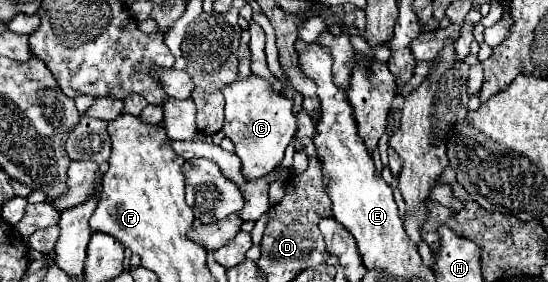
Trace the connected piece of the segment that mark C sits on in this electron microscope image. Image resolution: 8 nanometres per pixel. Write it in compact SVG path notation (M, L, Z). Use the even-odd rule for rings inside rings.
M248 75L222 89L226 99L224 133L234 141L234 151L242 159L242 175L246 179L260 179L268 175L282 159L290 139L296 135L296 115L292 113L292 99L278 95L260 75Z

